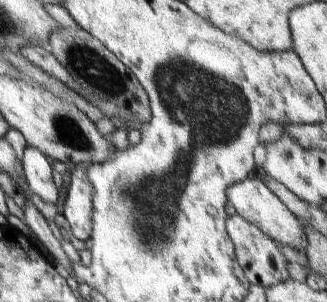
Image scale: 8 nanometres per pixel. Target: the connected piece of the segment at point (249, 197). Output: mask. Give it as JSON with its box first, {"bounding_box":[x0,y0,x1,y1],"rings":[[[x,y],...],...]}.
{"bounding_box":[225,173,307,249],"rings":[[[253,173],[251,177],[247,177],[247,179],[243,179],[243,181],[235,183],[235,185],[229,185],[225,189],[225,195],[227,195],[227,203],[235,209],[237,215],[247,219],[255,227],[259,227],[279,247],[291,247],[291,249],[305,249],[307,247],[307,237],[303,233],[301,221],[277,199],[277,195],[273,195],[267,189],[267,185],[261,181],[261,177],[257,173]]]}

